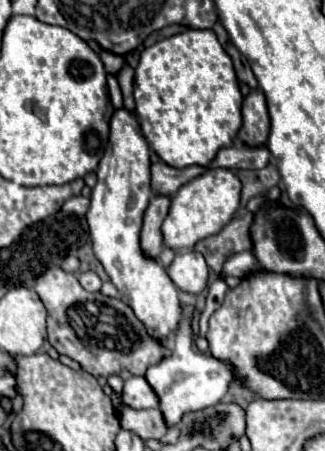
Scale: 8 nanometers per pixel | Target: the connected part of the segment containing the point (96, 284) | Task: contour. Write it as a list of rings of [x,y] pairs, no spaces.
[[[94,271],[80,273],[78,279],[80,279],[80,283],[82,283],[82,287],[84,287],[86,291],[100,291],[100,287],[102,287],[102,281],[100,281],[100,277],[98,277]]]

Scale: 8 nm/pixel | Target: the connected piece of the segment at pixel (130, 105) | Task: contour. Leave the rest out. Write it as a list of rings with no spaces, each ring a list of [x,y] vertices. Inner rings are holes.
[[[124,63],[124,65],[122,65],[122,69],[116,73],[116,77],[118,77],[120,89],[122,89],[122,95],[124,95],[124,107],[134,111],[134,97],[132,97],[132,81],[134,81],[134,69],[132,69],[128,63]]]

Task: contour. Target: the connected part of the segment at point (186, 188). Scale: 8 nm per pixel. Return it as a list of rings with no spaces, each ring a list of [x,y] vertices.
[[[208,169],[182,185],[172,199],[174,203],[162,223],[164,243],[172,249],[192,249],[200,239],[222,231],[222,227],[232,219],[240,207],[240,179],[230,169]]]

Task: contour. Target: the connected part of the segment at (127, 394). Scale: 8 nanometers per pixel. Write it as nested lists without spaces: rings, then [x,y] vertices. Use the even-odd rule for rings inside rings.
[[[130,377],[124,383],[124,393],[122,393],[124,405],[132,409],[148,409],[148,407],[158,407],[158,397],[152,391],[152,387],[146,383],[144,377]]]

